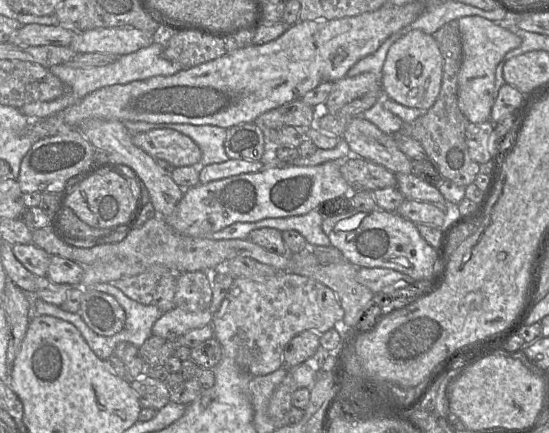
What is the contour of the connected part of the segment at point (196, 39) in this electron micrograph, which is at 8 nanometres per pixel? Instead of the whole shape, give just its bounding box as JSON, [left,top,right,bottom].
[164,31,227,69]

